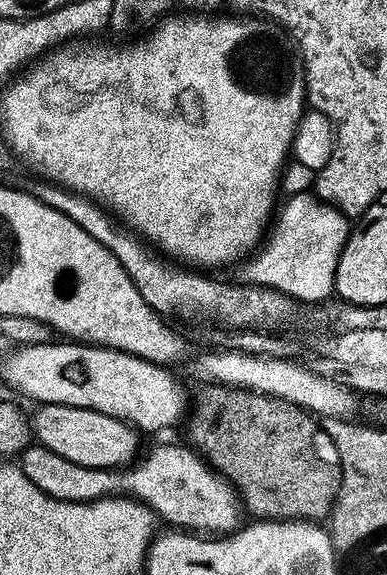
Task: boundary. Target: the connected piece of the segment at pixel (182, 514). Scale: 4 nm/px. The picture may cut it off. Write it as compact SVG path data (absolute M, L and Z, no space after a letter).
M32 443L18 458L17 464L23 470L25 479L33 483L33 487L41 487L45 495L62 501L96 501L102 497L134 497L137 501L154 510L156 516L169 521L170 526L180 527L185 531L202 531L207 535L227 535L240 528L239 516L244 516L245 510L241 504L238 489L230 485L217 470L212 469L206 457L195 452L190 444L155 445L147 454L144 452L130 467L118 469L90 469L77 463L69 463L69 459L61 459L44 445Z

